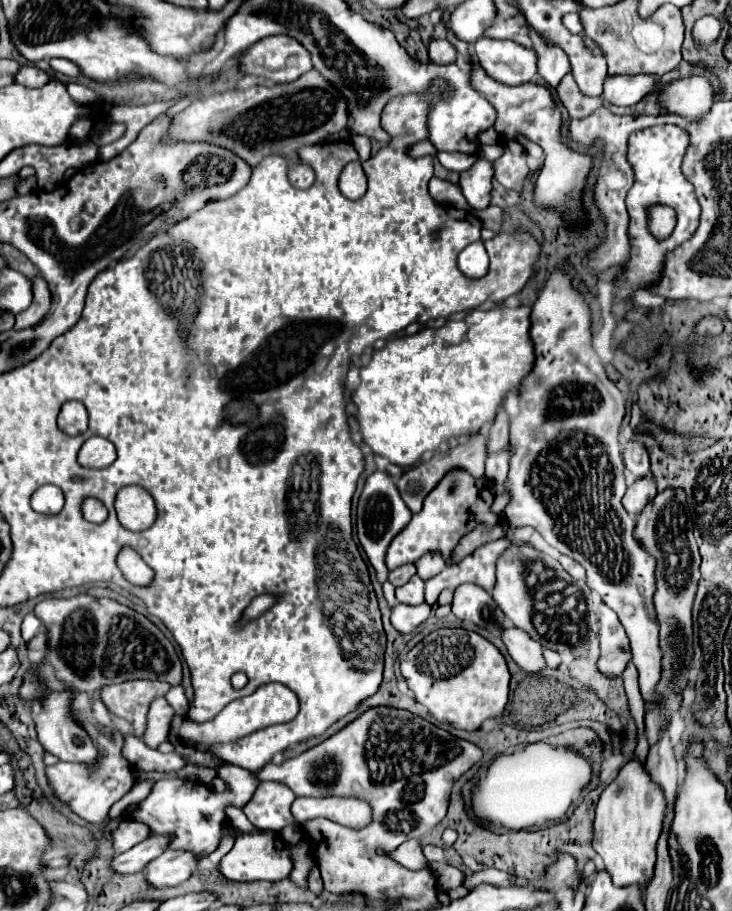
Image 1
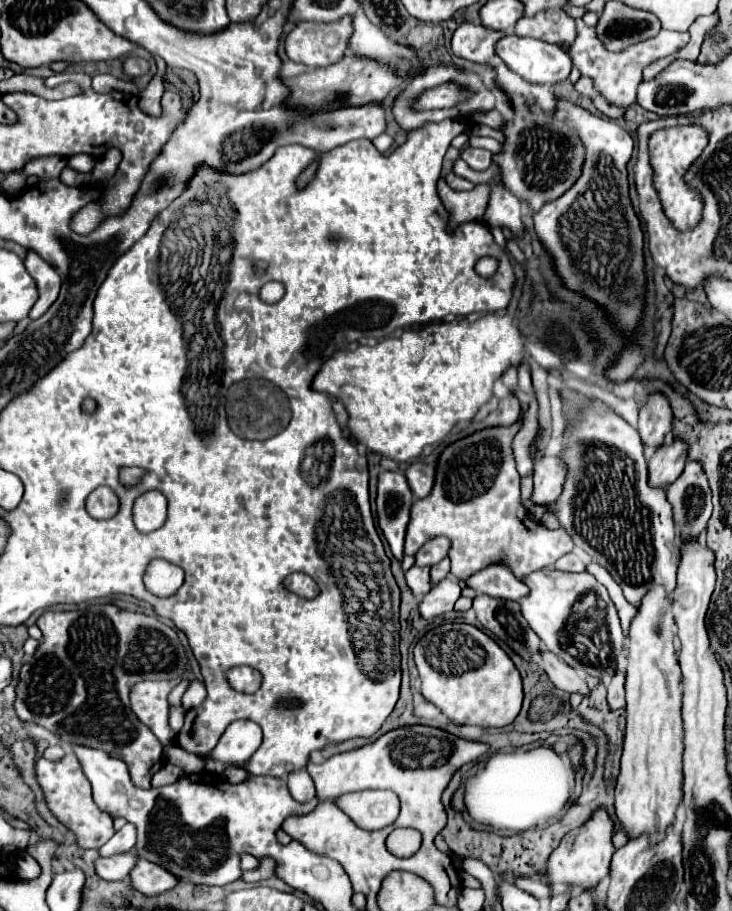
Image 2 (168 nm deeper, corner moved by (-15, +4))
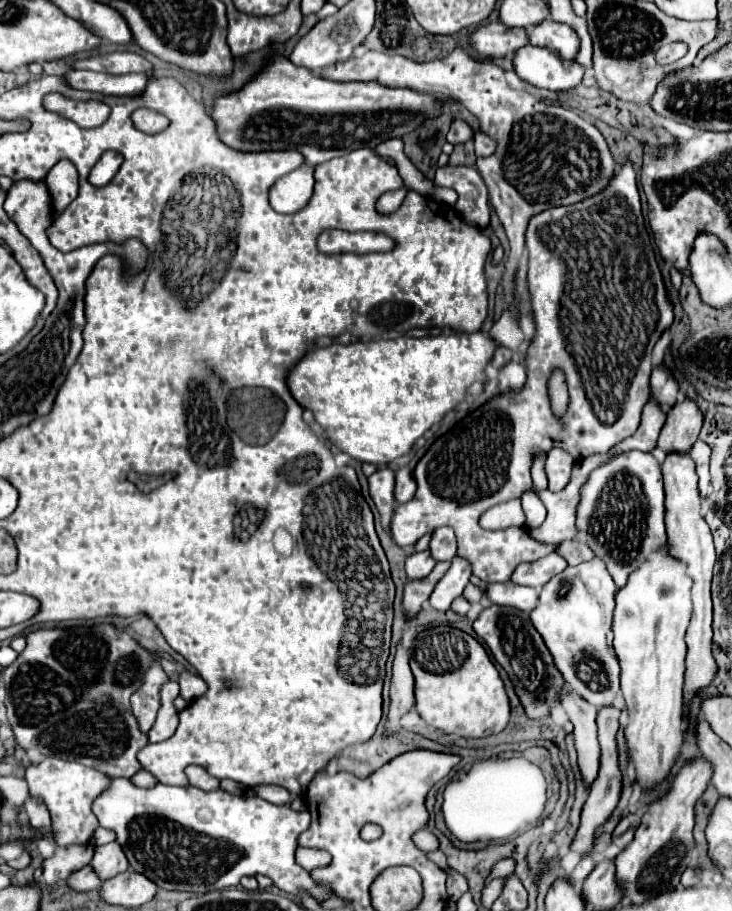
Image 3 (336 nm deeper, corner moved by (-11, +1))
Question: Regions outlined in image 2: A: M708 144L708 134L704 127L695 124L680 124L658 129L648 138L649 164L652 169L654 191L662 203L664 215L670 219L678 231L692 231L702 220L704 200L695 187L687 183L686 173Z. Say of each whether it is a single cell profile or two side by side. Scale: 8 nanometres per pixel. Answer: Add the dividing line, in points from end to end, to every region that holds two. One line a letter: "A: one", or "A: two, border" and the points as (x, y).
A: one

